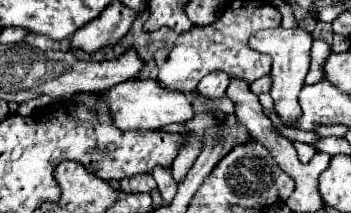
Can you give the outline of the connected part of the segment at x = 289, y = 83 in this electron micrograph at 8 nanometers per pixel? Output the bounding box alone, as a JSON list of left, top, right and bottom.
[249,27,313,125]

